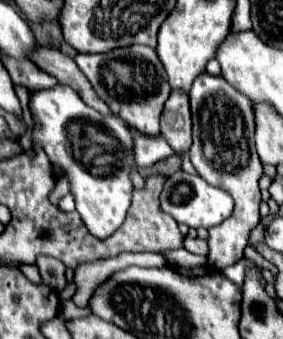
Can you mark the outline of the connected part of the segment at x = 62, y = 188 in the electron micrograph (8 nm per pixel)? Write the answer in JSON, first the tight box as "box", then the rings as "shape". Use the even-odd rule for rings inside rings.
{"box":[49,175,70,206],"shape":[[[63,175],[56,181],[54,191],[49,195],[50,202],[57,206],[59,200],[68,193],[70,193],[70,184],[66,175]]]}

